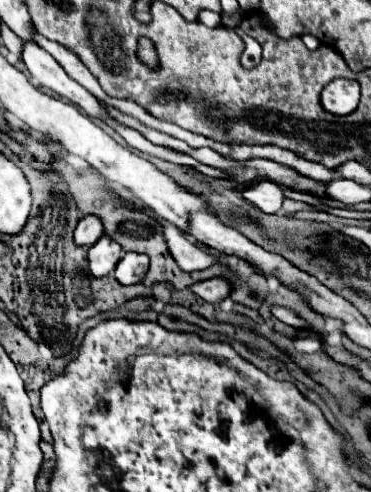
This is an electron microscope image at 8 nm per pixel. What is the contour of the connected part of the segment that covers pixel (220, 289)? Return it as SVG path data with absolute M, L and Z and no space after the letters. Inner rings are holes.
M211 278L211 280L203 280L197 282L189 288L193 294L197 294L199 298L203 298L205 302L219 302L223 298L229 296L229 284L223 278Z

